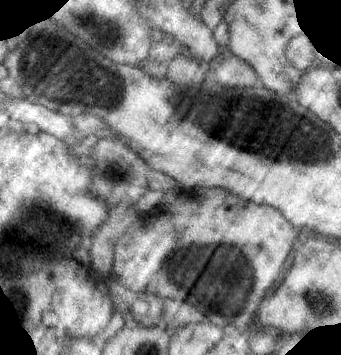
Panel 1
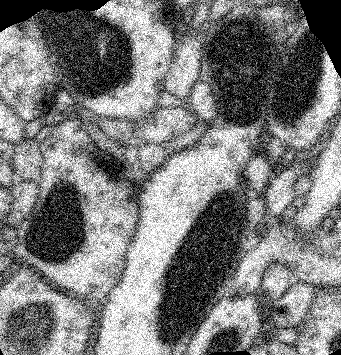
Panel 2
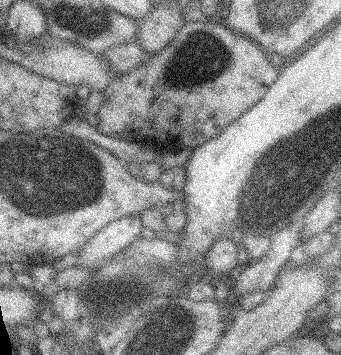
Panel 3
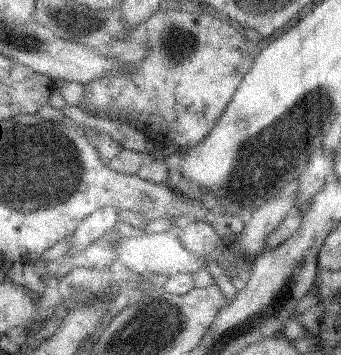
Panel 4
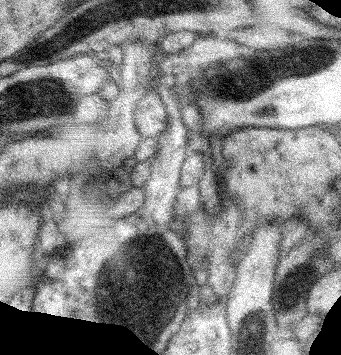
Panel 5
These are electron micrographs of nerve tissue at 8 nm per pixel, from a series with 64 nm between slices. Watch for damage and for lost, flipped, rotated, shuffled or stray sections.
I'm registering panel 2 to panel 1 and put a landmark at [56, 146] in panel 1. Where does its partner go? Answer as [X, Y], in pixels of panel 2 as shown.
[161, 63]

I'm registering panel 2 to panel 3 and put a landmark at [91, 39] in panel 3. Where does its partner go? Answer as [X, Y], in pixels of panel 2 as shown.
[2, 152]

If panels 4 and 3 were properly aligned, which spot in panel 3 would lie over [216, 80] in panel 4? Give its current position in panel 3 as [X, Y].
[238, 89]

